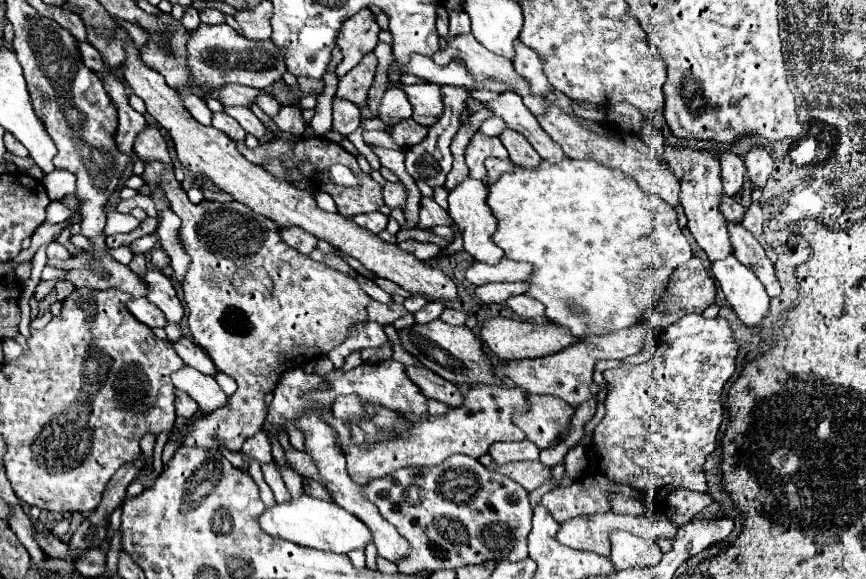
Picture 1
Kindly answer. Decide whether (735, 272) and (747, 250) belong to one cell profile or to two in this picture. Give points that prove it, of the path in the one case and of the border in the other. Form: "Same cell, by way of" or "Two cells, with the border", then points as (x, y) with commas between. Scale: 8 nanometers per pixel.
Two cells, with the border (733, 253), (744, 266), (748, 266), (756, 274), (761, 280), (761, 285), (765, 286), (768, 296), (771, 297)

